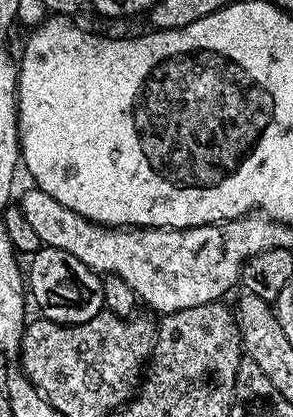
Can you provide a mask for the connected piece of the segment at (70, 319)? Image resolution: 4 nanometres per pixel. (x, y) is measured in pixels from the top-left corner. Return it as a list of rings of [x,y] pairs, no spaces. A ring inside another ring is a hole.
[[[43,245],[40,246],[39,250],[36,251],[34,255],[30,256],[29,263],[31,263],[31,272],[26,272],[25,279],[27,283],[28,281],[31,282],[31,293],[29,289],[29,295],[31,299],[32,297],[35,298],[35,303],[37,306],[39,306],[38,314],[42,316],[42,318],[60,324],[81,323],[89,321],[90,318],[97,317],[100,311],[104,310],[102,295],[103,280],[101,278],[100,272],[94,271],[93,269],[89,269],[89,265],[85,265],[85,261],[81,261],[77,257],[73,257],[73,253],[65,253],[65,249],[53,249],[52,247]]]

